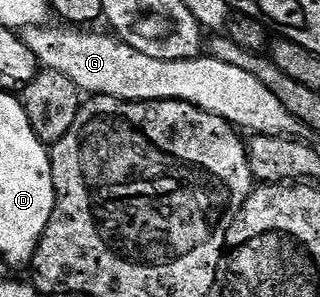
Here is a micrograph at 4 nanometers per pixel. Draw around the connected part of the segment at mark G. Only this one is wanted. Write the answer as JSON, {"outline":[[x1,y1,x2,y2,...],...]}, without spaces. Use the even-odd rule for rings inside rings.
{"outline":[[53,25,33,26,24,31,27,48,31,48,44,69,63,72,63,76,67,76,67,80,75,83,86,95,128,102,186,102,227,120,238,131,250,130,248,133,253,136,266,134,279,138,302,133,301,121,279,104,279,96,275,96,263,80,255,80,251,72,243,72,243,68,235,68,235,64,223,64,223,60,212,56,170,62,151,60,151,56,135,52,135,48,108,33,89,34,93,32]]}

